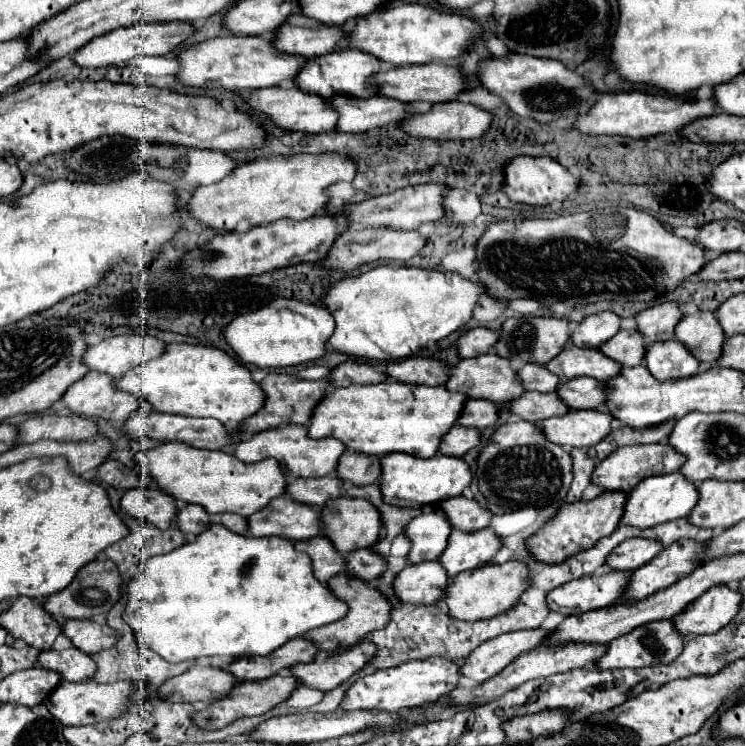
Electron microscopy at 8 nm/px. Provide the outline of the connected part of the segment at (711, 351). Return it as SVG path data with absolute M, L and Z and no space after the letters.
M697 311L681 319L675 329L675 339L683 341L699 361L715 363L721 357L721 343L725 343L727 337L715 319L715 313Z

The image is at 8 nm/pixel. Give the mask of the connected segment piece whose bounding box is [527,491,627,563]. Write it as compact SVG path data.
M605 491L603 495L595 497L593 501L563 503L559 507L557 515L539 533L535 533L527 541L529 549L543 563L561 563L579 551L591 549L599 539L609 537L613 533L613 529L619 527L621 515L625 511L625 499L627 499L627 493L623 493L623 491Z

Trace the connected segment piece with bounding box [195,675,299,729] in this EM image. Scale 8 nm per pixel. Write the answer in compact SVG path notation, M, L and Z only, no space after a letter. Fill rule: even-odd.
M273 675L269 679L261 679L261 681L241 681L233 687L233 691L219 699L217 703L211 703L205 711L201 713L195 713L195 723L201 727L201 729L221 729L241 717L253 717L253 715L265 715L267 711L271 711L273 707L277 707L279 703L287 701L291 697L291 693L297 689L299 681L295 679L295 675Z

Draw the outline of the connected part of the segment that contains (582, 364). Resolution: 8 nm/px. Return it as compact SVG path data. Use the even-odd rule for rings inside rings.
M565 347L555 359L547 363L547 369L555 375L565 375L567 379L575 377L593 377L607 381L613 375L621 373L621 363L613 363L607 355L601 355L599 349L589 347Z

